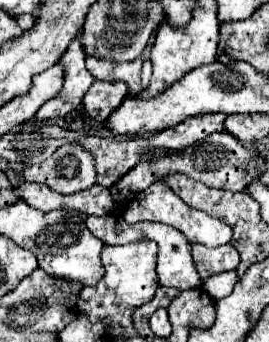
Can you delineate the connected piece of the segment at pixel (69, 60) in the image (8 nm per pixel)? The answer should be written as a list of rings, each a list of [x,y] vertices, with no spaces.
[[[77,35],[69,49],[63,53],[63,57],[59,59],[59,63],[63,63],[65,67],[65,83],[63,89],[59,91],[57,97],[49,99],[33,117],[33,121],[43,121],[43,119],[55,119],[55,117],[65,117],[67,113],[71,113],[85,97],[87,89],[93,85],[93,75],[87,71],[85,67],[85,53],[83,47],[79,43]]]

